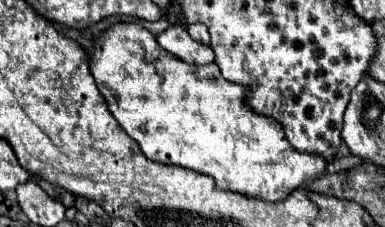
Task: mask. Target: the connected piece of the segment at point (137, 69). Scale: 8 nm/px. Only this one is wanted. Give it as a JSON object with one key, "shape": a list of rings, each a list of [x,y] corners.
{"shape":[[[117,23],[105,29],[99,37],[95,37],[95,47],[87,55],[91,75],[95,77],[111,115],[123,131],[139,143],[141,151],[151,161],[187,167],[213,177],[217,187],[265,201],[281,201],[303,181],[315,179],[325,171],[327,161],[323,157],[307,155],[289,147],[281,125],[275,123],[275,119],[257,115],[243,105],[247,87],[229,83],[215,63],[197,67],[181,63],[181,59],[173,59],[173,55],[161,49],[155,37],[137,23]]]}

